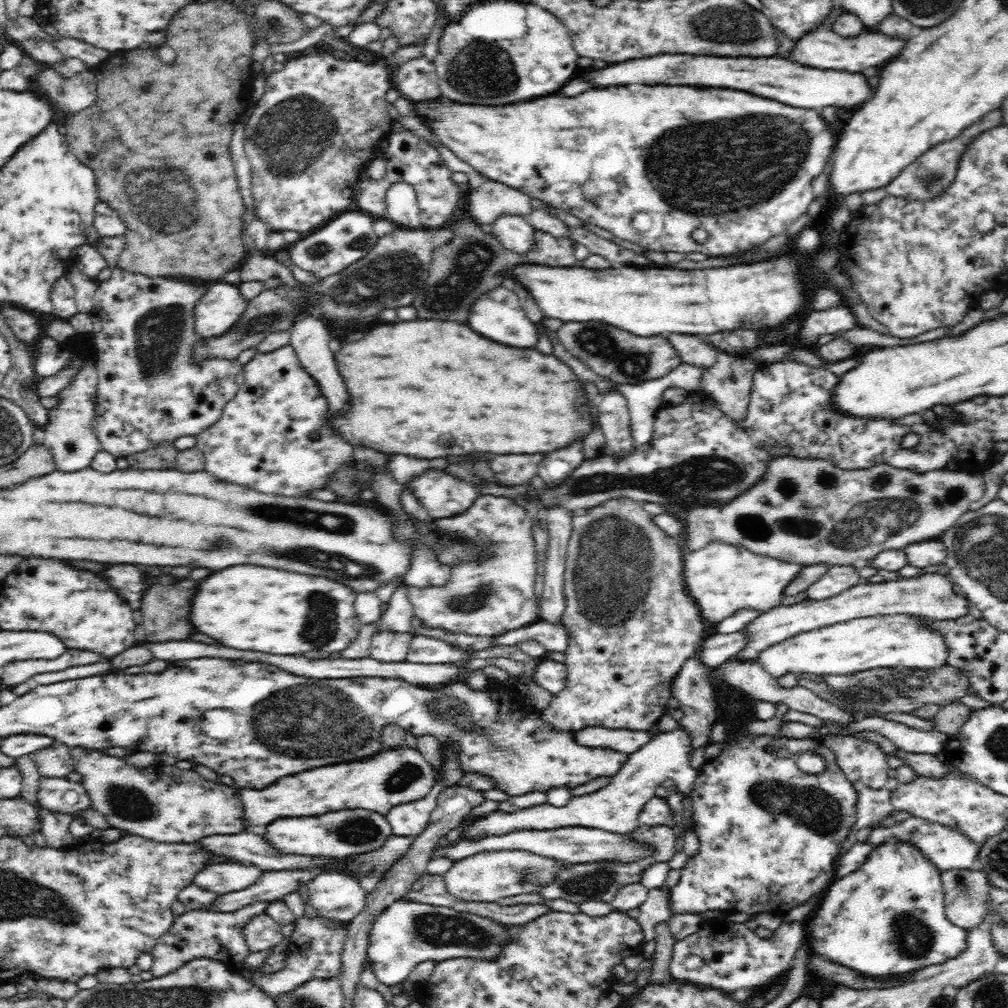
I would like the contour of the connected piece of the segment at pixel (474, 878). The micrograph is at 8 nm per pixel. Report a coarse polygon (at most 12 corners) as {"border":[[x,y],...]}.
{"border":[[524,849],[456,861],[445,888],[468,902],[542,892],[575,864]]}

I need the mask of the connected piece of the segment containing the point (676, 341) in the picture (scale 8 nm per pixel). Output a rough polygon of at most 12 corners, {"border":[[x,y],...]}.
{"border":[[668,333],[682,362],[712,367],[718,348],[700,336]]}

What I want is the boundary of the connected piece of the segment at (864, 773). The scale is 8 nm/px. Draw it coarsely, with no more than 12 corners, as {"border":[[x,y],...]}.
{"border":[[858,734],[820,739],[858,786],[881,789],[888,756]]}

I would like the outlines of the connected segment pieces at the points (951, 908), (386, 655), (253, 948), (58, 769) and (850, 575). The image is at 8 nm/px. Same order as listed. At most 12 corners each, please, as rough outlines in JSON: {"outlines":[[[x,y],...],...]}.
{"outlines":[[[942,871],[945,913],[970,932],[997,906],[988,873]],[[379,630],[370,657],[404,662],[416,634]],[[266,913],[243,927],[250,952],[282,942],[281,924]],[[61,743],[32,752],[42,777],[66,779],[76,769]],[[834,566],[806,591],[824,601],[860,585],[859,567]]]}

